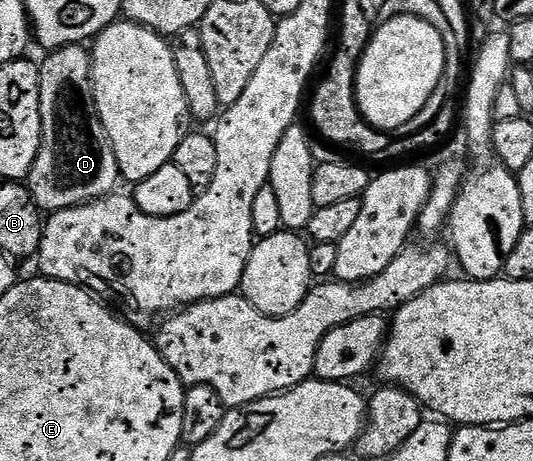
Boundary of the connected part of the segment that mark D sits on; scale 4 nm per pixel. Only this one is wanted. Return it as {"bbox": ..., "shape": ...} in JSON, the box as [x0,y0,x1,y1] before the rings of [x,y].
{"bbox":[28,44,120,213],"shape":[[[85,44],[81,45],[63,45],[55,48],[53,51],[47,52],[43,61],[40,61],[38,70],[38,78],[40,79],[40,115],[42,116],[42,142],[40,143],[40,151],[34,160],[34,166],[30,169],[28,184],[30,186],[30,194],[34,197],[39,209],[49,211],[50,213],[58,213],[62,209],[71,209],[77,205],[84,205],[87,201],[96,201],[99,197],[108,197],[115,192],[114,189],[120,185],[120,174],[118,164],[116,163],[116,151],[112,151],[112,143],[108,139],[108,131],[104,131],[104,123],[98,114],[98,108],[94,102],[94,85],[90,81],[90,54],[91,50]]]}

